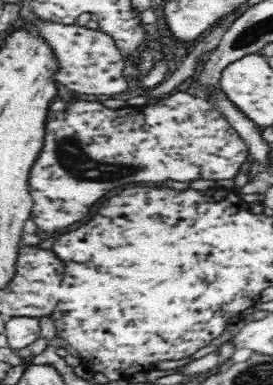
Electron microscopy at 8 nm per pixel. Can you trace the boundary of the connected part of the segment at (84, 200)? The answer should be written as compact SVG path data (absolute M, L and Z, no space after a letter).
M173 91L169 97L141 107L111 109L99 101L83 100L73 101L67 106L64 111L52 113L46 124L43 149L29 172L33 199L31 216L36 228L48 234L83 220L89 208L115 188L140 182L162 185L168 180L191 183L200 179L235 179L241 164L249 159L248 146L221 111L189 91Z

